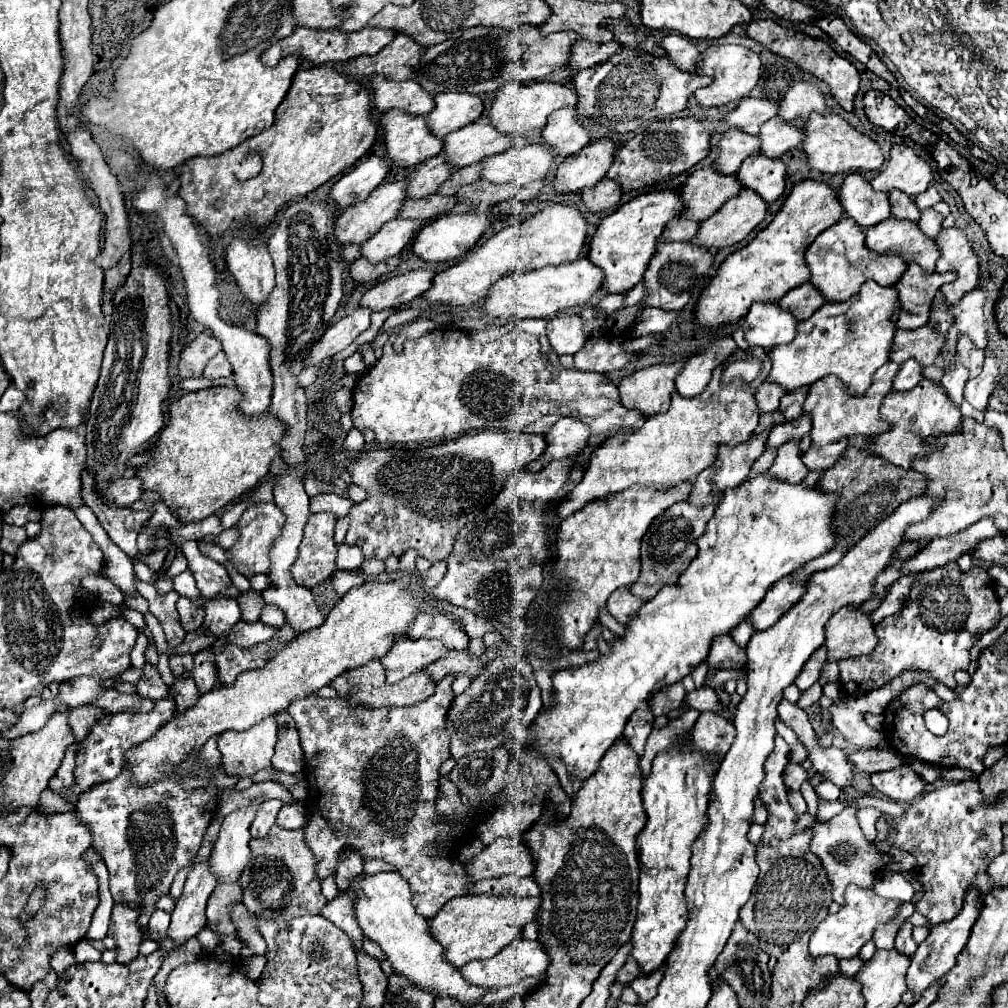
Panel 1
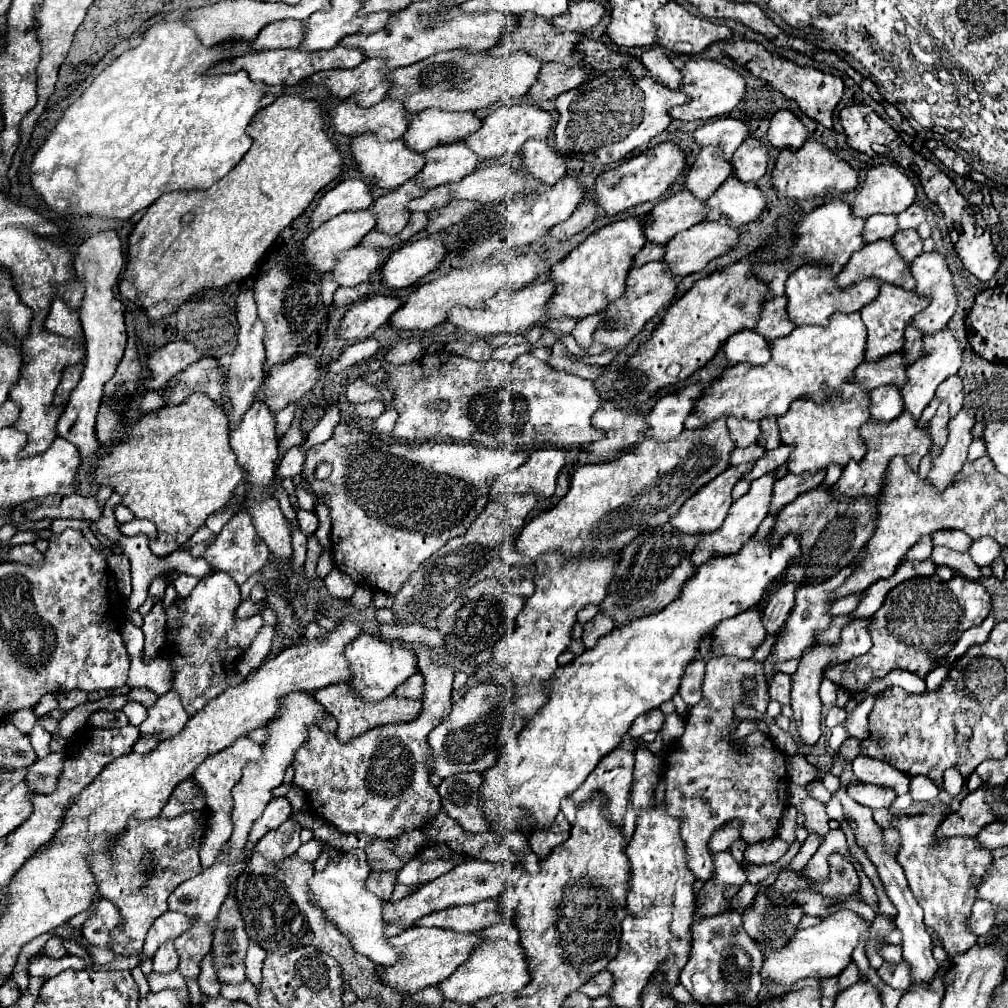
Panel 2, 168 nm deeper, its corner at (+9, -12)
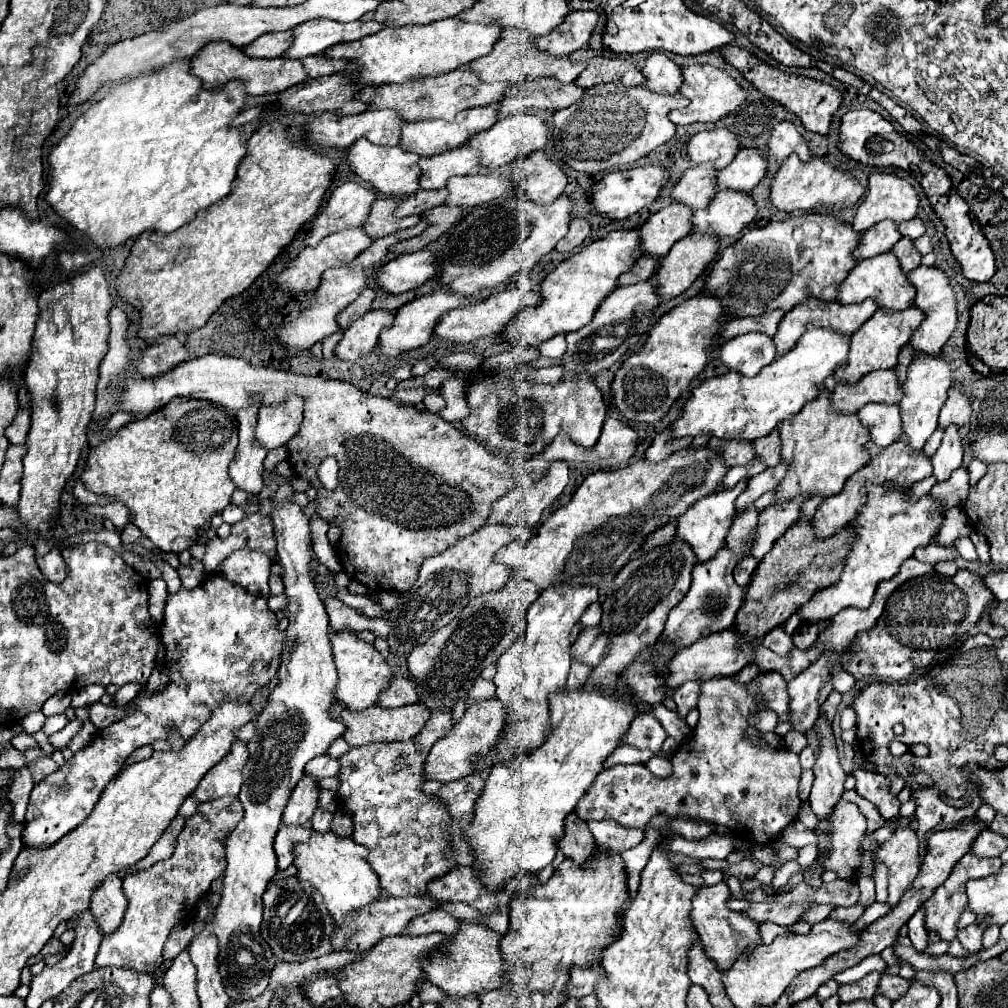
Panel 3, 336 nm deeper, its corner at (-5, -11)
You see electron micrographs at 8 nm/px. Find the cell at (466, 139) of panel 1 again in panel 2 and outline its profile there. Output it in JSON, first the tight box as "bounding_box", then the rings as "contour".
{"bounding_box":[417,142,481,190],"contour":[[[465,142],[435,146],[425,152],[425,158],[427,164],[417,176],[417,182],[425,190],[457,182],[465,178],[469,172],[475,172],[481,164],[481,158]]]}

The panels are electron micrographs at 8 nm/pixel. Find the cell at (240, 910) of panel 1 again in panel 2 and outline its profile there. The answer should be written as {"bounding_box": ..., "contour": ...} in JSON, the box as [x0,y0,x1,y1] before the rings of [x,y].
{"bounding_box":[245,942,267,986],"contour":[[[249,942],[249,948],[247,948],[247,958],[245,958],[245,966],[247,966],[247,978],[259,986],[261,982],[261,966],[263,966],[263,960],[265,960],[267,952],[257,946],[255,942]]]}

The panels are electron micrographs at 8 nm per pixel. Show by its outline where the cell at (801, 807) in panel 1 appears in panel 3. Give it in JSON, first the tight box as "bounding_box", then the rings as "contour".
{"bounding_box":[797,845,817,870],"contour":[[[807,845],[803,849],[799,849],[799,857],[797,857],[797,863],[799,863],[801,870],[811,867],[813,861],[817,857],[817,847],[815,845]]]}

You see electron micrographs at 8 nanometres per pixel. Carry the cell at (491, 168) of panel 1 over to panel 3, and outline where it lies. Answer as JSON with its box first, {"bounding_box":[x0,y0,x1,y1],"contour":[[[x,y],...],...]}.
{"bounding_box":[443,175,511,207],"contour":[[[465,175],[451,177],[447,181],[449,191],[443,205],[447,207],[471,207],[481,205],[491,199],[501,197],[511,189],[511,179],[507,175]]]}

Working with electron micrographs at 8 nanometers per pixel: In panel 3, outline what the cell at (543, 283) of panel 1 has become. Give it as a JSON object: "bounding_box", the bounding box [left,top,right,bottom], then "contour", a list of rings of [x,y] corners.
{"bounding_box":[435,289,541,343],"contour":[[[507,289],[507,291],[501,291],[497,295],[491,295],[489,299],[481,301],[481,303],[475,303],[475,305],[467,305],[467,307],[457,307],[457,309],[451,309],[447,311],[439,323],[435,325],[435,339],[439,341],[451,341],[451,343],[471,343],[479,337],[487,337],[487,335],[495,335],[495,333],[501,333],[509,321],[517,315],[519,307],[523,305],[537,305],[541,301],[541,295],[531,291],[531,293],[521,293],[517,289]]]}

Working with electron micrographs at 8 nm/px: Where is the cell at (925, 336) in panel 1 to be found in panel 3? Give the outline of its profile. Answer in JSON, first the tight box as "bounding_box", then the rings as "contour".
{"bounding_box":[831,369,901,415],"contour":[[[879,369],[873,371],[871,375],[865,375],[855,385],[843,385],[837,383],[833,395],[831,395],[831,407],[837,413],[851,415],[857,413],[859,407],[867,403],[885,403],[885,405],[895,405],[899,403],[901,397],[901,385],[897,383],[895,371],[893,369]]]}

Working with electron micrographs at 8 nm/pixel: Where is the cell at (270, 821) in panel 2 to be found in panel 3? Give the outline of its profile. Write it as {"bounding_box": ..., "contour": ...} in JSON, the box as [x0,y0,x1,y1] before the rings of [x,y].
{"bounding_box":[283,773,319,825],"contour":[[[305,773],[305,777],[295,785],[295,789],[289,795],[287,807],[283,811],[283,823],[285,825],[307,823],[317,809],[317,795],[319,795],[317,779]]]}

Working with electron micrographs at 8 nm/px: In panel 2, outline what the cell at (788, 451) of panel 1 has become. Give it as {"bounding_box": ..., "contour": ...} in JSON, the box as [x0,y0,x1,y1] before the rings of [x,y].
{"bounding_box":[693,470,777,568],"contour":[[[773,470],[773,472],[769,472],[769,474],[761,476],[761,478],[757,478],[755,482],[751,482],[749,492],[747,492],[743,498],[739,498],[739,500],[733,502],[733,508],[729,510],[729,516],[725,518],[725,524],[723,524],[717,532],[705,534],[705,536],[701,538],[701,544],[697,544],[697,548],[695,548],[695,552],[693,552],[693,564],[695,564],[695,568],[699,568],[699,566],[705,564],[707,560],[711,560],[713,556],[737,552],[737,548],[741,548],[741,544],[743,544],[751,534],[757,532],[761,520],[769,514],[769,504],[771,504],[771,500],[773,500],[773,484],[775,484],[775,480],[777,480],[777,472]]]}

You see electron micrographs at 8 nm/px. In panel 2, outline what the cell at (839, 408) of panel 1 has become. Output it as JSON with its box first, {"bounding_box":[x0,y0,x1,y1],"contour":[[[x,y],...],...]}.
{"bounding_box":[777,384,869,472],"contour":[[[845,384],[841,396],[829,396],[827,402],[815,404],[809,398],[795,400],[785,416],[777,418],[783,444],[793,444],[795,450],[789,456],[789,472],[817,472],[829,464],[845,466],[849,460],[861,460],[867,452],[865,442],[859,436],[859,428],[869,420],[869,392],[859,384]]]}

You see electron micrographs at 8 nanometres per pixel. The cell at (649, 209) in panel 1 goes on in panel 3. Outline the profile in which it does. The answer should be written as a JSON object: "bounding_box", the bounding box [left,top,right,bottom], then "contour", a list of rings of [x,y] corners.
{"bounding_box":[501,229,639,347],"contour":[[[637,229],[631,231],[613,231],[605,239],[593,241],[573,257],[561,261],[543,281],[539,293],[543,295],[543,303],[521,307],[517,317],[507,325],[507,329],[501,333],[503,343],[511,343],[517,347],[537,347],[543,341],[561,335],[571,333],[581,327],[585,327],[601,301],[615,289],[617,277],[625,271],[629,271],[639,255],[639,233]]]}

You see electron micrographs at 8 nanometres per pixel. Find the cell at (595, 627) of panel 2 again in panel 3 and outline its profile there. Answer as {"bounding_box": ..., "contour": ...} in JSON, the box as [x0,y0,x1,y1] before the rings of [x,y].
{"bounding_box":[571,627,609,667],"contour":[[[587,627],[581,633],[581,637],[573,643],[571,657],[577,663],[585,663],[589,667],[597,667],[599,661],[603,659],[603,655],[607,653],[607,647],[609,647],[607,635],[601,635],[599,627],[593,627],[593,629]]]}

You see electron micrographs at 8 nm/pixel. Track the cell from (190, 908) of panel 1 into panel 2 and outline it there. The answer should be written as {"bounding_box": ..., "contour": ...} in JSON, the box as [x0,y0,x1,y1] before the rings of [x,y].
{"bounding_box":[153,940,179,972],"contour":[[[173,940],[163,942],[153,956],[153,972],[171,972],[177,970],[177,964],[179,964],[179,956],[177,950],[173,948]]]}

